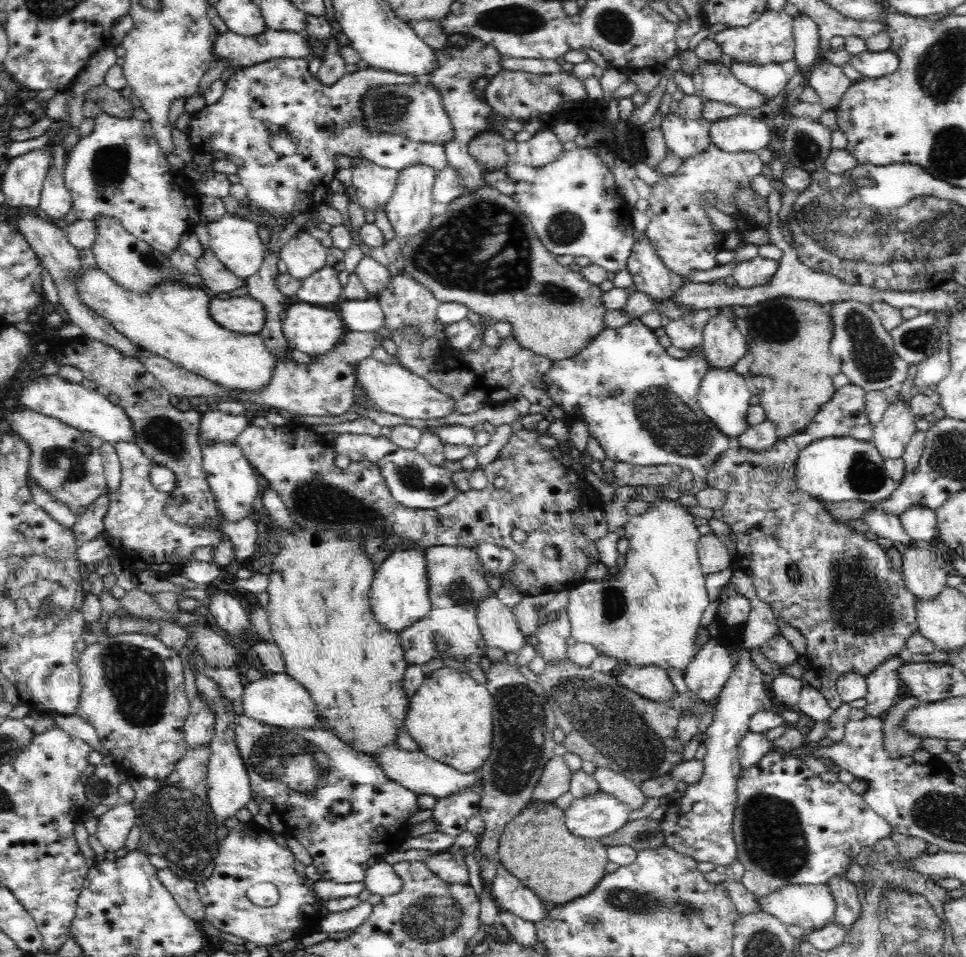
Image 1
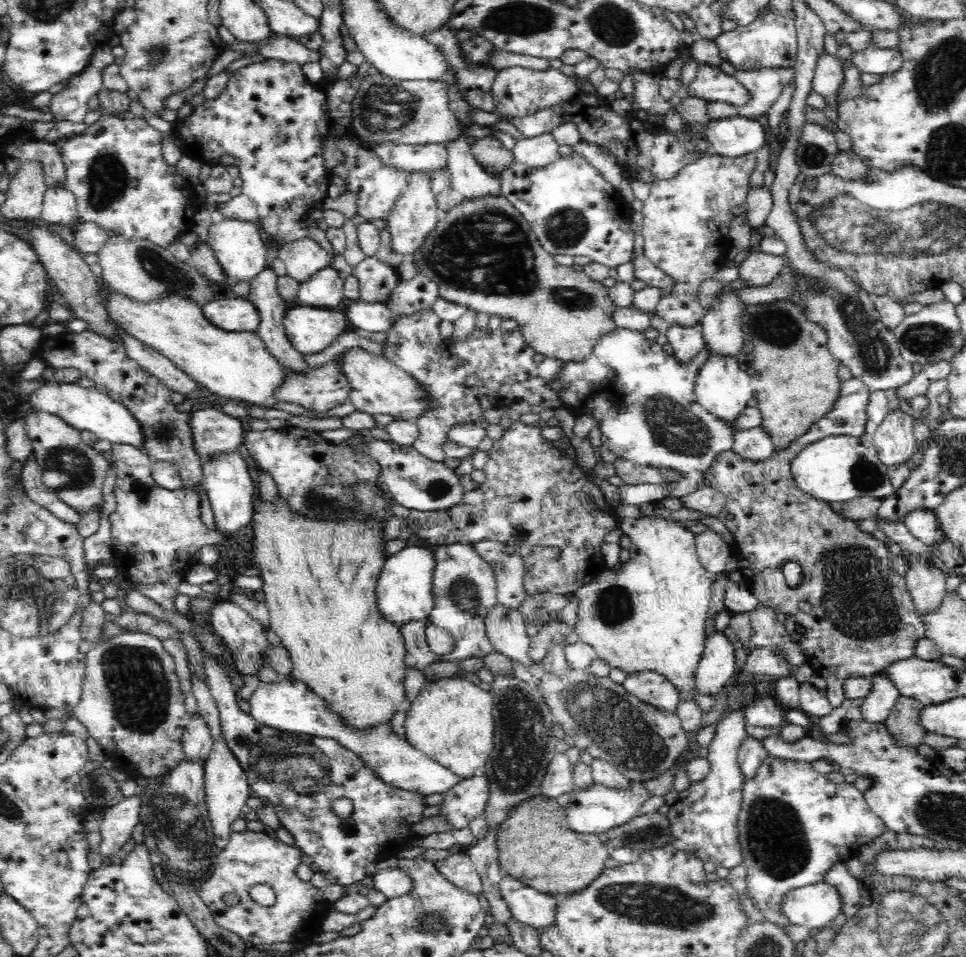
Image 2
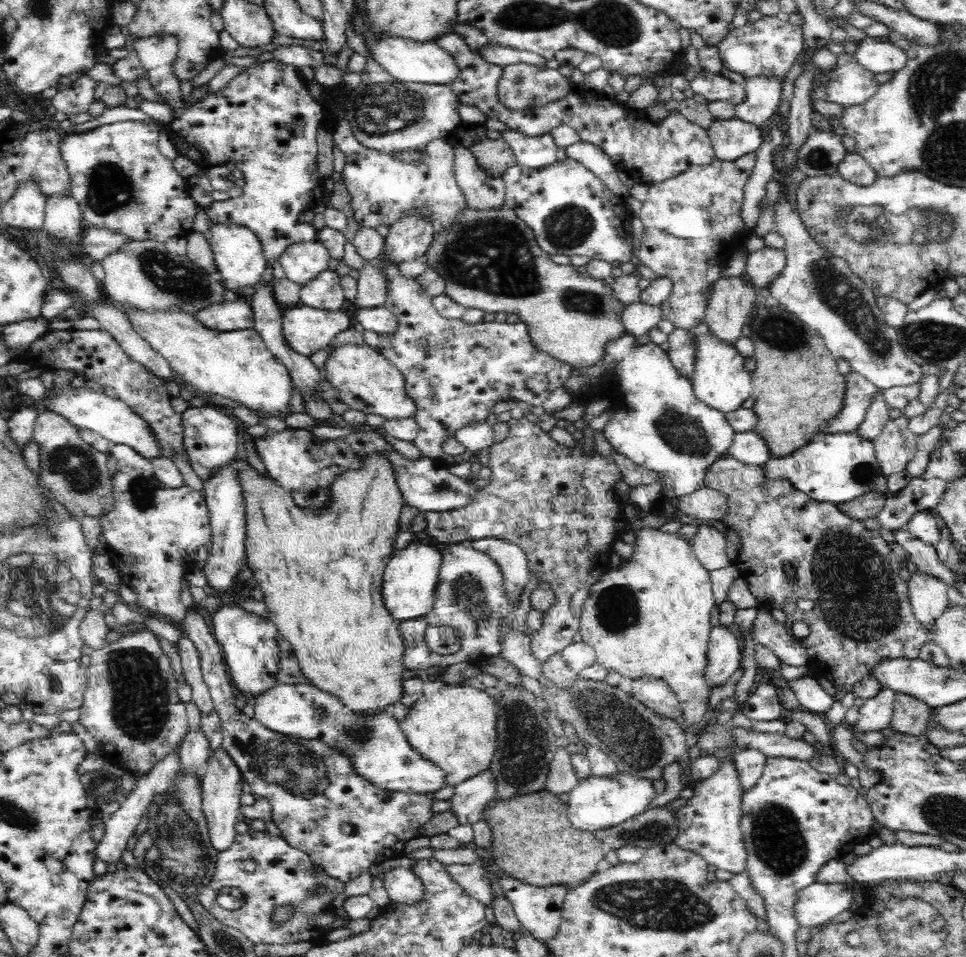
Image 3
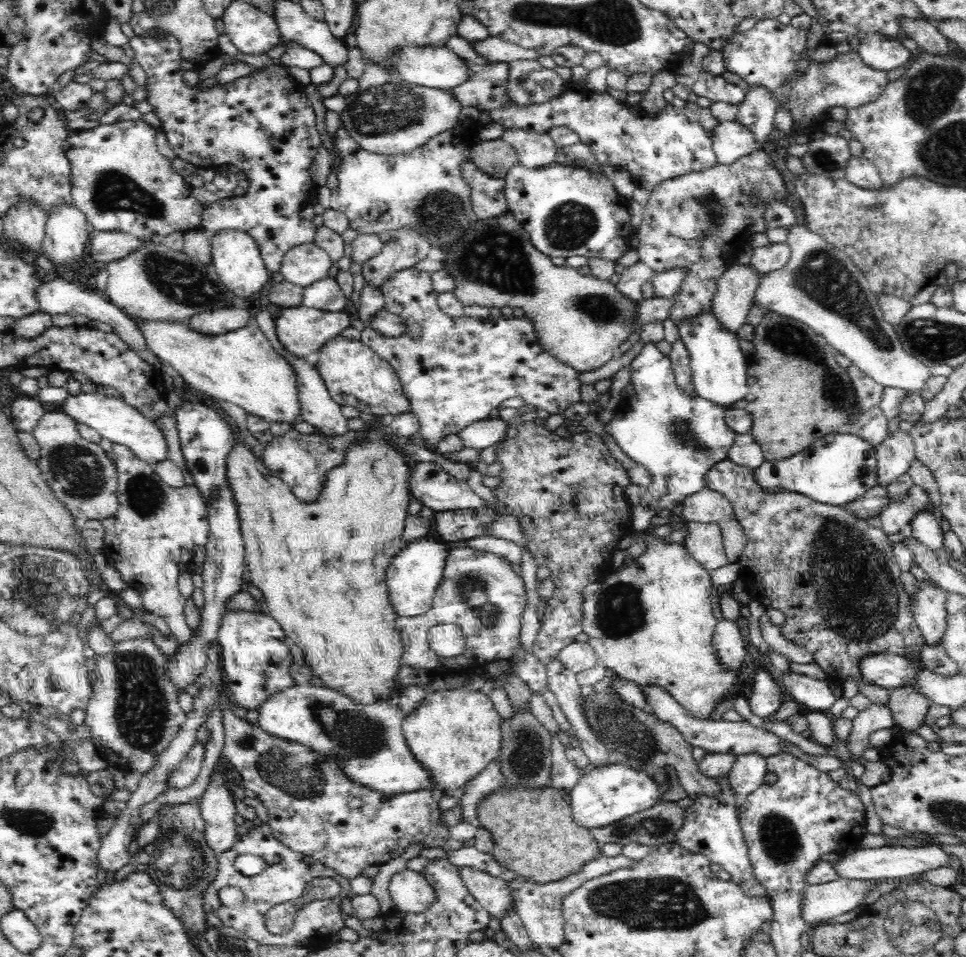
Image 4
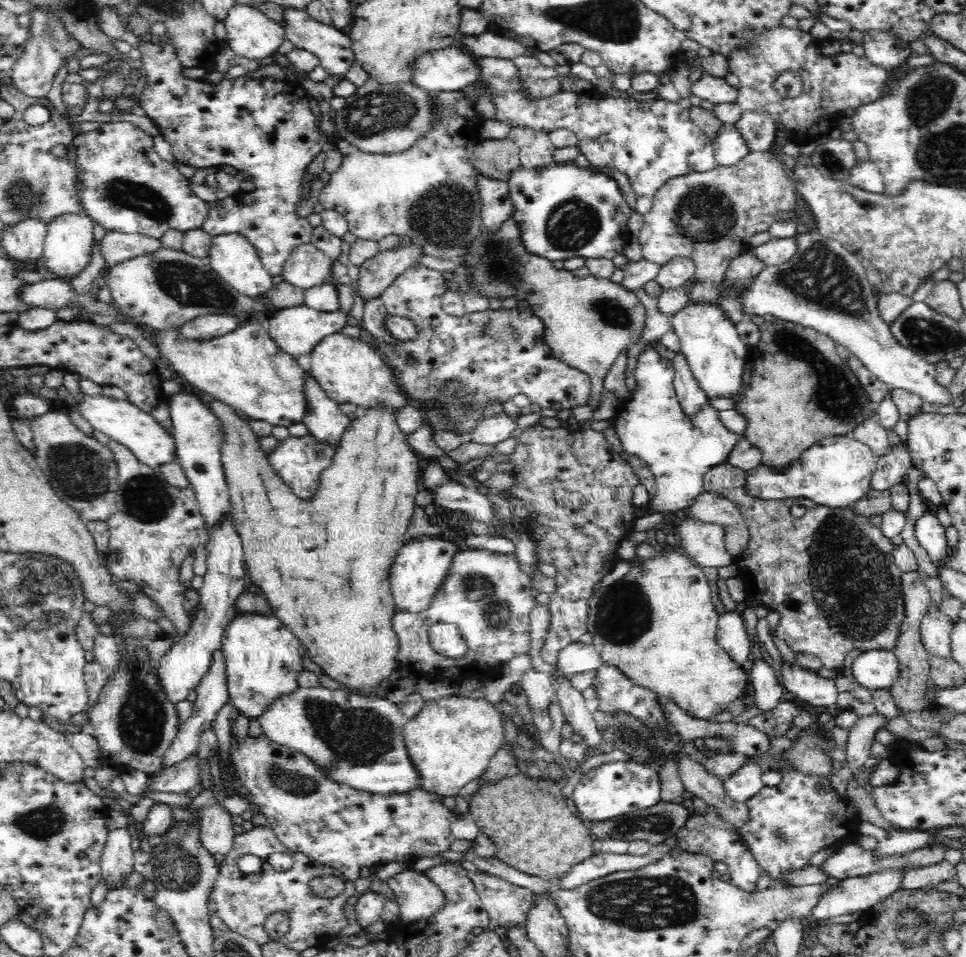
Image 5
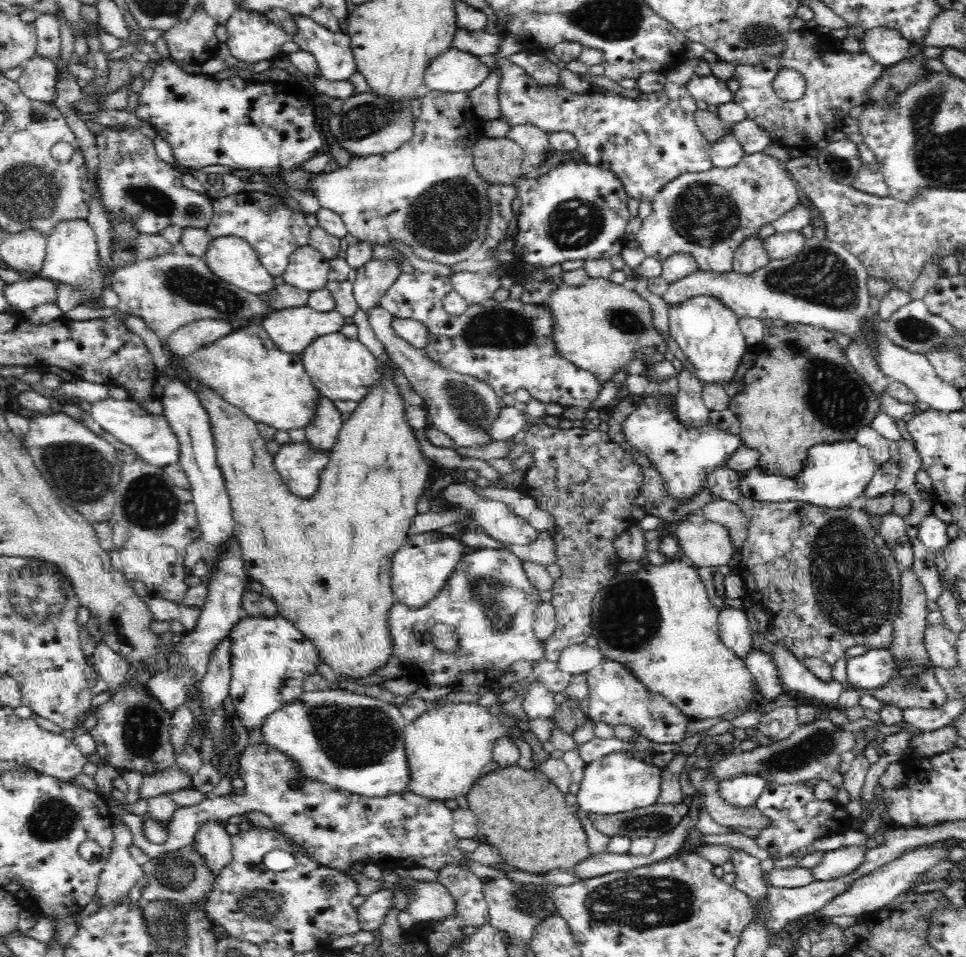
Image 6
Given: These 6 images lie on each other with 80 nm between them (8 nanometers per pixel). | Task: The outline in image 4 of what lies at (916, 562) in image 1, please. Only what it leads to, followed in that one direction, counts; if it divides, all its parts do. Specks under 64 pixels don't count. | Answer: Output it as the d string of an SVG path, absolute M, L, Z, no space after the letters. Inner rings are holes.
M918 580L914 592L913 613L926 645L941 646L944 630L947 628L946 598L947 591L935 584L929 585Z

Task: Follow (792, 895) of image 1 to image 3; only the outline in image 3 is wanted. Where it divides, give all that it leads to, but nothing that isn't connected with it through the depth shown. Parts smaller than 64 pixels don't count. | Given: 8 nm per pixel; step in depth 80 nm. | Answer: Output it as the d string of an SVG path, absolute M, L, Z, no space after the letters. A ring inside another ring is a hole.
M816 882L798 892L793 915L801 926L824 926L848 910L854 898L849 884Z

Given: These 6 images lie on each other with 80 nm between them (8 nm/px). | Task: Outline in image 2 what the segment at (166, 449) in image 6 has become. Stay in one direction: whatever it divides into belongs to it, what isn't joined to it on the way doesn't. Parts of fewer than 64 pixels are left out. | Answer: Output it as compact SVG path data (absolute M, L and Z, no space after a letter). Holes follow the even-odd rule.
M51 378L50 381L45 381L40 389L28 396L30 397L30 405L36 412L48 412L58 416L70 424L70 427L77 428L79 431L94 432L102 440L114 444L129 444L144 449L142 427L132 412L127 410L120 401L112 400L107 394L97 391L96 388L82 388L75 383L58 383L58 381L54 381L54 378Z

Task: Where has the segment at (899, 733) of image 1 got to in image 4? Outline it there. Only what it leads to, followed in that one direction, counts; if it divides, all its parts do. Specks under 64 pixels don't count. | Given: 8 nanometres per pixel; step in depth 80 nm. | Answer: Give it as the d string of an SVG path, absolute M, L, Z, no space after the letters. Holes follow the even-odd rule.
M914 687L895 688L889 690L889 709L894 717L897 730L905 728L916 730L924 724L924 718L930 708L930 701Z

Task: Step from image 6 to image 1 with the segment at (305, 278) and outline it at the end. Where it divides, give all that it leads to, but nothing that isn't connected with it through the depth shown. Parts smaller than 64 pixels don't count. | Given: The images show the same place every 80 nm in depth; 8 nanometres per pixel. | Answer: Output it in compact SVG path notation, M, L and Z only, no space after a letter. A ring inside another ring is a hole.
M300 230L281 248L279 258L286 263L287 273L290 274L292 278L303 281L311 274L314 274L319 268L326 266L326 247L312 237L306 230Z

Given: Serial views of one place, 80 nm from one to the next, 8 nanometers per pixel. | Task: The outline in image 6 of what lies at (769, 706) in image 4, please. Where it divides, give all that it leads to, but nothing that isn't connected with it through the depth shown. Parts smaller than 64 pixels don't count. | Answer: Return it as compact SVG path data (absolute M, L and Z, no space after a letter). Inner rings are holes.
M750 649L745 658L746 666L752 673L756 690L760 691L765 703L776 700L785 690L782 688L777 666L774 665L773 658L768 649L760 651Z

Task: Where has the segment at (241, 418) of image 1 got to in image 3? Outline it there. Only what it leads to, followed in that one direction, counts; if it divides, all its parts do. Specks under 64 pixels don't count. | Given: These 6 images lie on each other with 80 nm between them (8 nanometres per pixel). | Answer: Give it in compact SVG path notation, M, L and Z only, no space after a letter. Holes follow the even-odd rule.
M210 403L199 407L188 407L181 414L183 427L183 452L189 460L198 479L208 481L216 475L230 460L233 460L242 448L242 425L221 408Z

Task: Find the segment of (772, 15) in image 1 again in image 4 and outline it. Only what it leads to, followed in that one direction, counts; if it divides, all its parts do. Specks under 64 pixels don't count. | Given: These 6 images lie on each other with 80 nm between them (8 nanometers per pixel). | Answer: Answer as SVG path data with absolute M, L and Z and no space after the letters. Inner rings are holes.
M776 18L758 20L752 29L745 32L734 32L732 38L726 42L726 46L722 48L722 56L727 71L741 76L747 86L755 84L769 90L775 96L778 105L785 104L786 108L790 110L793 122L797 126L803 126L813 132L814 130L823 129L824 123L830 119L827 115L828 108L842 106L842 108L850 109L868 104L880 96L889 80L886 71L876 70L866 65L858 51L838 53L838 56L835 56L830 63L810 64L804 73L794 73L798 60L806 52L806 42L808 42L806 36L808 36L808 30L798 29L790 24L784 25Z

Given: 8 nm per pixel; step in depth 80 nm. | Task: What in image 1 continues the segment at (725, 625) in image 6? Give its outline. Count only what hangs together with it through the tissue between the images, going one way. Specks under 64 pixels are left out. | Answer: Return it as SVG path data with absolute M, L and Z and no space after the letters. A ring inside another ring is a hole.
M711 638L690 660L683 678L688 688L703 700L704 706L720 694L732 668L734 665L728 649L719 638Z

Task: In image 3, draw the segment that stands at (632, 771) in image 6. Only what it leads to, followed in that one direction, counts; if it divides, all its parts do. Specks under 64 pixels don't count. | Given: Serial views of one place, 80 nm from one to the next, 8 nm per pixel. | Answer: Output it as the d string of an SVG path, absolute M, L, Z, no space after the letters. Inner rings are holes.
M620 770L617 775L611 777L592 775L584 780L579 780L578 784L569 792L567 816L577 830L590 833L608 830L608 828L618 826L618 824L646 812L656 796L656 789L650 779L636 777Z

